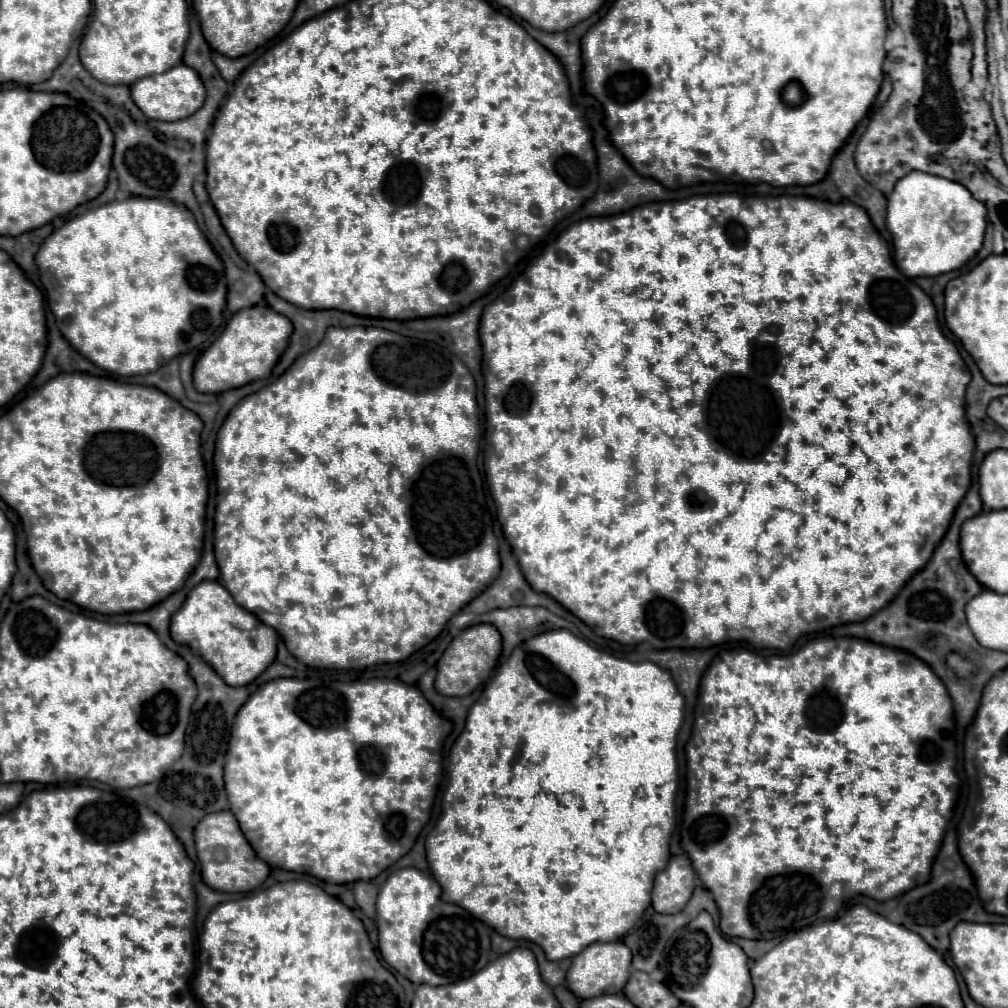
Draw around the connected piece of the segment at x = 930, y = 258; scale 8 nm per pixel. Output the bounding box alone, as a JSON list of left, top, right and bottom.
[886,171,986,277]

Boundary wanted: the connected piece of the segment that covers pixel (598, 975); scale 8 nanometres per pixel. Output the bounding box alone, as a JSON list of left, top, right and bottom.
[566,943,630,999]

